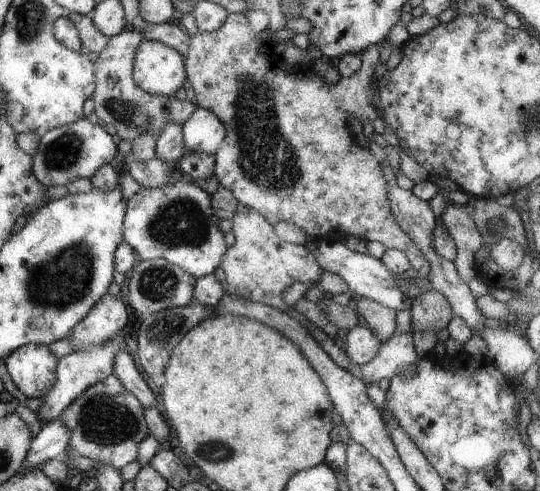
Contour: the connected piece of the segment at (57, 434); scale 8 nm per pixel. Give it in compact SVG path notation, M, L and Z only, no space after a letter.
M58 419L50 420L32 439L19 473L25 475L33 470L41 470L46 461L67 453L69 436L69 430L64 427L63 422Z

